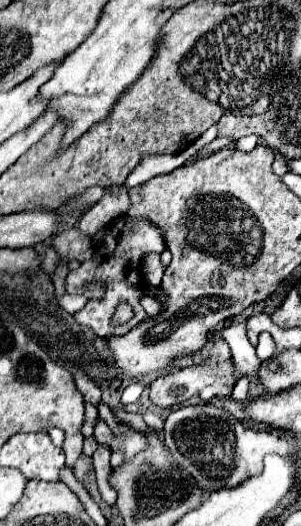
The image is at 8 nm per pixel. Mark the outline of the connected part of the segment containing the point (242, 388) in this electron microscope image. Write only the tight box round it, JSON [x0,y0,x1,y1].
[231,378,249,402]

